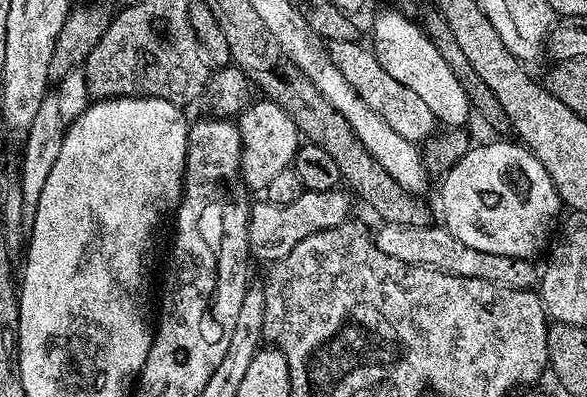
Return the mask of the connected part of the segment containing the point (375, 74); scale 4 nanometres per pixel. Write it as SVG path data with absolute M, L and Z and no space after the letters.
M355 40L330 43L329 53L341 76L353 84L357 96L361 96L361 100L365 100L365 104L369 104L369 108L373 108L373 112L377 112L377 116L381 116L381 120L385 120L385 124L397 132L397 136L405 136L405 140L416 144L426 143L437 130L433 112L412 89L385 72L371 48L358 46L357 43Z

